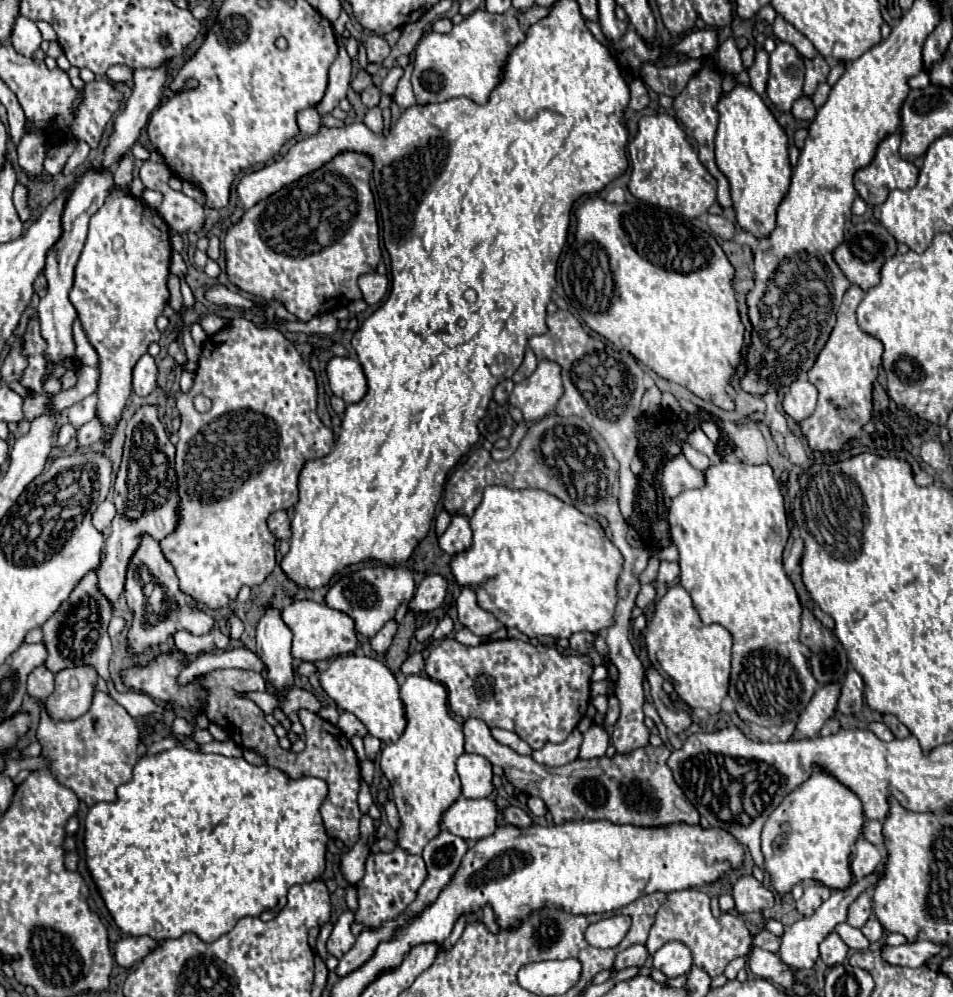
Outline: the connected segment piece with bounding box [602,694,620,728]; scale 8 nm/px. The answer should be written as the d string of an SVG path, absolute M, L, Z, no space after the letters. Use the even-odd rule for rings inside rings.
M610 694L610 700L608 700L608 712L606 712L606 716L604 716L602 726L606 728L606 726L616 724L618 716L620 716L620 706L618 706L618 700L616 700L616 696L614 696L614 694Z

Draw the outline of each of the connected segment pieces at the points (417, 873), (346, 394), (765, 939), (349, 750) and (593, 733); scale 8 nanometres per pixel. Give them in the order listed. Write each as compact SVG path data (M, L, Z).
M398 846L388 854L370 852L364 866L364 878L356 882L356 892L358 892L356 920L362 922L364 926L378 926L386 920L396 918L416 898L416 890L420 888L424 878L426 878L426 866L422 856L408 854Z
M332 358L328 362L328 378L332 392L346 404L356 404L366 392L366 376L362 376L362 366L356 358Z
M760 928L760 932L754 934L754 946L760 946L760 948L770 950L770 952L776 952L776 948L780 948L780 938L776 938L766 928Z
M214 670L208 674L202 674L194 680L204 690L204 702L202 712L208 716L210 722L224 728L224 732L232 738L232 742L244 750L254 750L258 756L266 760L268 766L284 770L290 778L302 778L302 776L316 776L326 780L328 784L328 798L320 808L326 832L330 838L342 840L346 846L354 846L358 842L358 822L360 822L360 810L358 810L358 786L360 786L360 768L356 752L350 744L350 740L328 720L322 720L318 714L300 710L298 718L304 726L306 736L306 748L302 752L290 752L284 750L278 744L278 736L272 730L272 726L264 720L264 712L246 696L248 692L264 692L266 680L258 672L250 670Z
M594 724L588 732L584 732L584 742L582 742L582 746L580 746L578 758L580 758L580 760L592 760L592 758L604 756L608 744L610 744L608 732L606 732L602 726Z

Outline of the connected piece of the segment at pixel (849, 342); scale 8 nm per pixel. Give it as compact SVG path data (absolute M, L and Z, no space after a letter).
M850 286L836 314L836 326L824 344L814 366L806 372L808 380L818 388L818 404L812 416L798 422L810 450L838 452L872 420L872 390L882 364L882 342L864 334L856 324L856 308L864 292Z

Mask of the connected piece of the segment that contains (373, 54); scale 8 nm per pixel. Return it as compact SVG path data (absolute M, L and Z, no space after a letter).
M368 36L368 40L364 42L366 46L366 54L368 54L368 62L374 62L374 64L382 64L382 60L390 54L390 46L388 42L382 38L382 36Z

